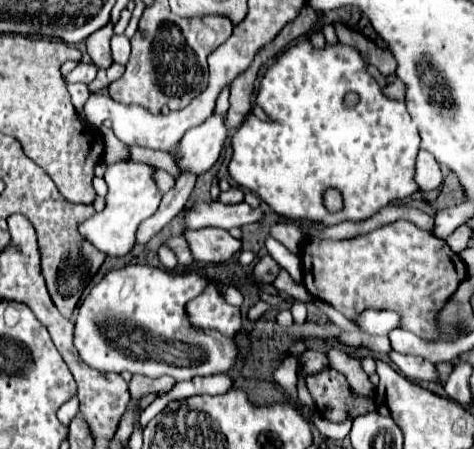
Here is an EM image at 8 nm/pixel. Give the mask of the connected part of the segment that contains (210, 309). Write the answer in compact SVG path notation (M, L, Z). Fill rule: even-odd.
M208 287L200 297L192 299L192 303L186 305L186 313L192 325L212 327L230 337L234 337L242 325L240 309L228 305L214 287Z

